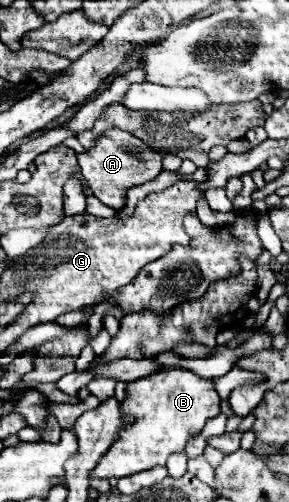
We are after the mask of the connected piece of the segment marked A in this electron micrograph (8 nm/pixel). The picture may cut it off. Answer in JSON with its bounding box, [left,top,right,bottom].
[77,128,163,210]

